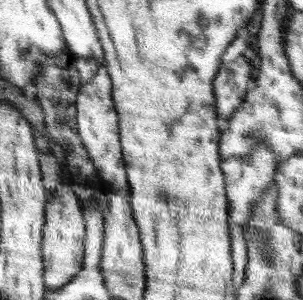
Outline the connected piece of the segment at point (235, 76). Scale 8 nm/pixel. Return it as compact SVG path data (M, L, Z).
M241 55L234 62L226 64L216 78L216 102L220 102L220 119L224 123L236 112L248 95L253 83L251 67Z

